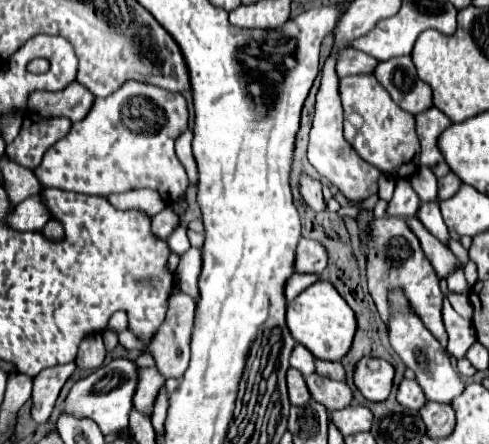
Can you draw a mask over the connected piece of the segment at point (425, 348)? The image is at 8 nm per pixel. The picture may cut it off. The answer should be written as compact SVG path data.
M394 291L390 301L394 303L394 319L390 321L392 349L404 361L404 365L414 371L416 381L422 387L428 401L452 403L452 399L464 391L466 381L454 371L454 367L450 365L450 357L444 353L440 343L430 335L430 331L426 331L426 327L422 327L422 321L410 311L410 307L406 307L406 297L400 291Z

